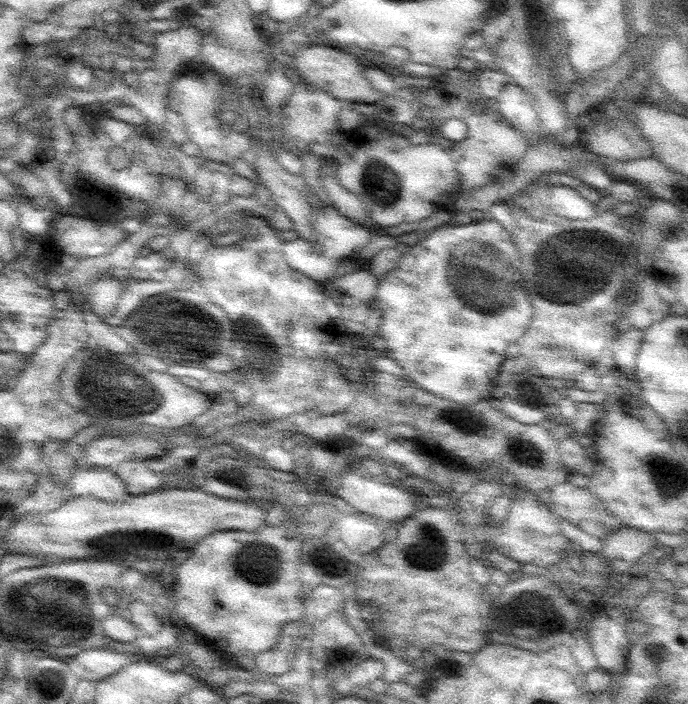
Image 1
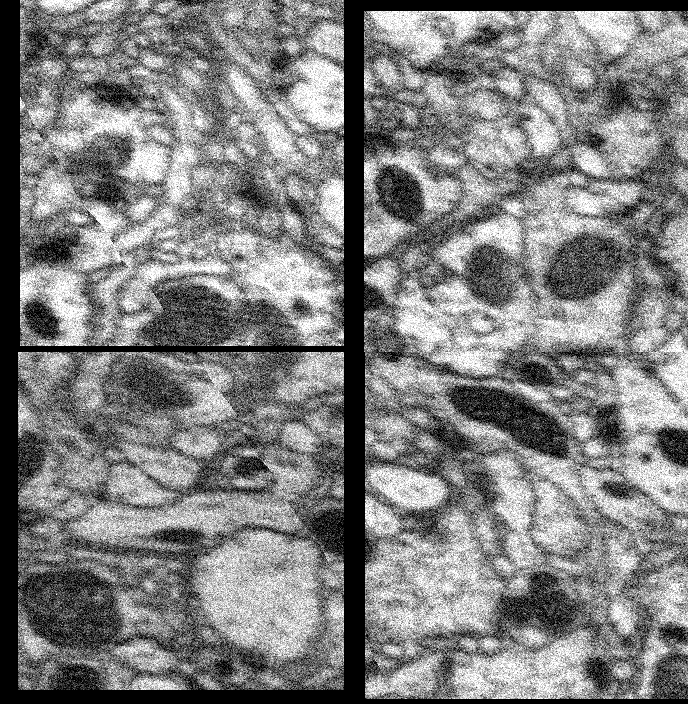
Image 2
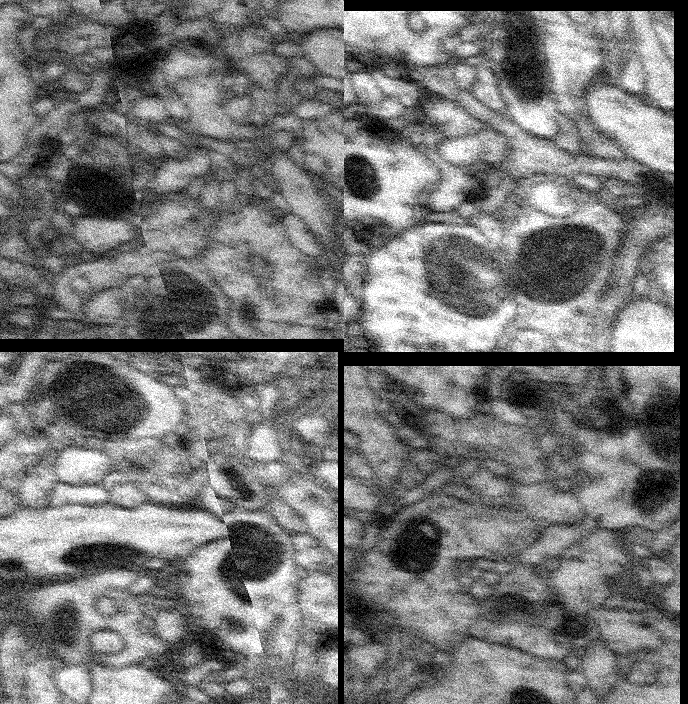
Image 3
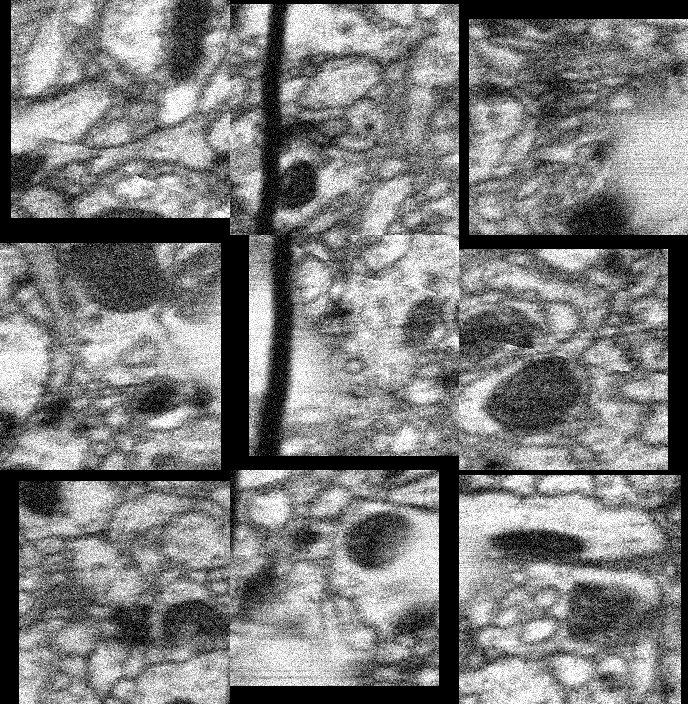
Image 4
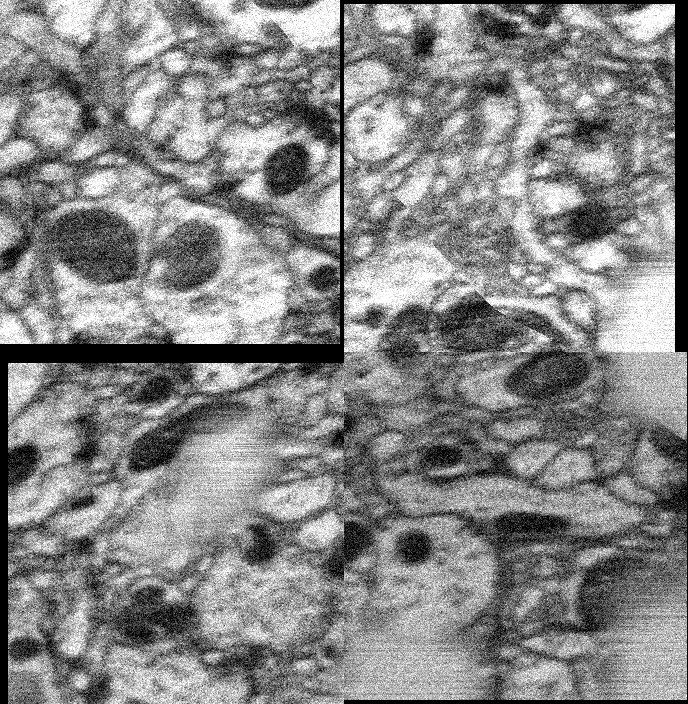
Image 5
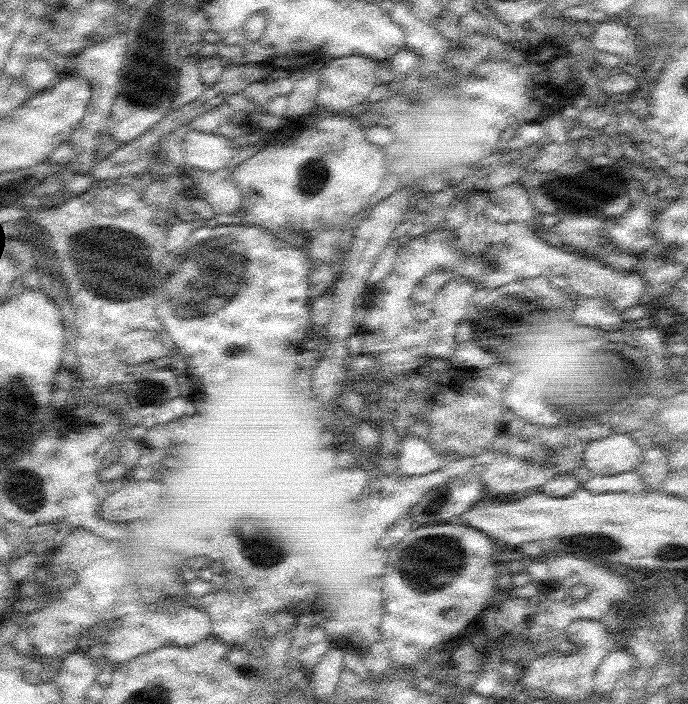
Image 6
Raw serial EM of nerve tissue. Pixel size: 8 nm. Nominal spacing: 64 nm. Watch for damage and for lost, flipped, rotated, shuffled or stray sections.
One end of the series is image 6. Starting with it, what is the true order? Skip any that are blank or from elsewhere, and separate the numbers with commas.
6, 3, 4, 1, 5, 2

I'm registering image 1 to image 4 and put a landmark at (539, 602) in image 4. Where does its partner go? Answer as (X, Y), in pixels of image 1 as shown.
(116, 601)

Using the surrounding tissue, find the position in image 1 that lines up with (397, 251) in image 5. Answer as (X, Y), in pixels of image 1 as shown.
(263, 260)

